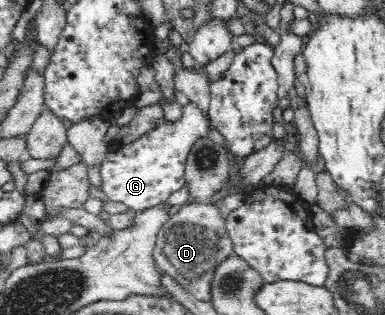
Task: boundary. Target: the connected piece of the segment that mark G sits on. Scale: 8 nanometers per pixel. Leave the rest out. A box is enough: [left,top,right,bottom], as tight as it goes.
[100,103,212,211]

